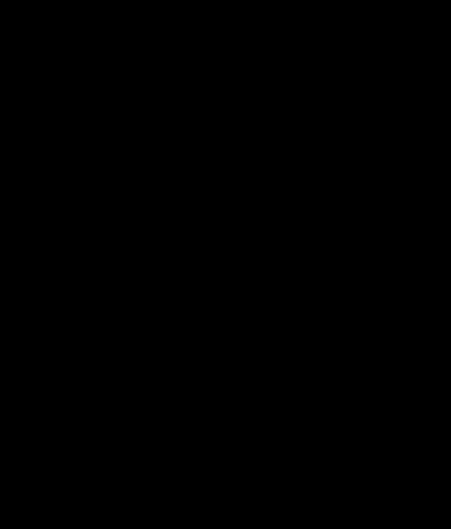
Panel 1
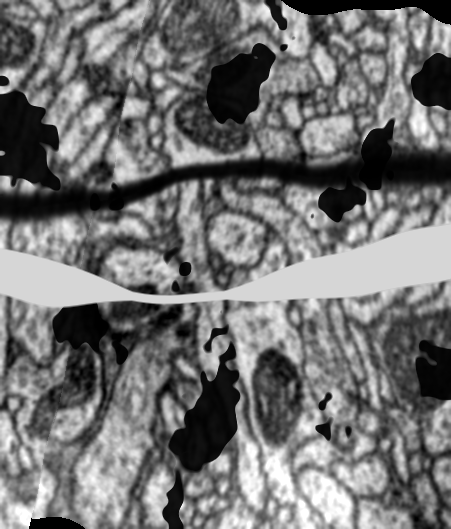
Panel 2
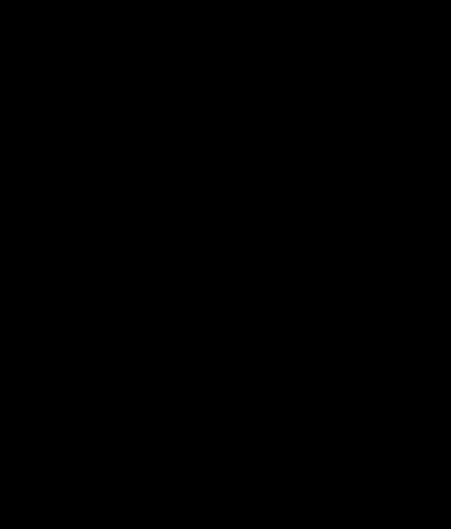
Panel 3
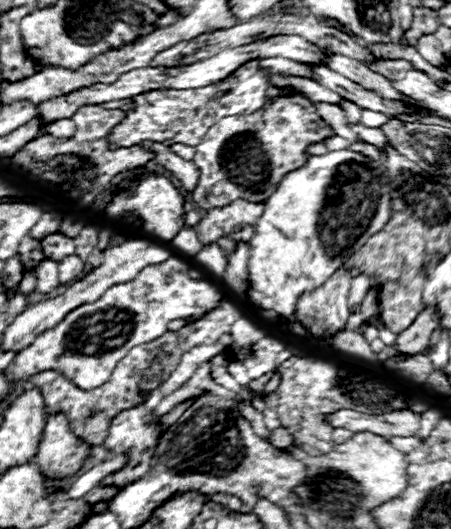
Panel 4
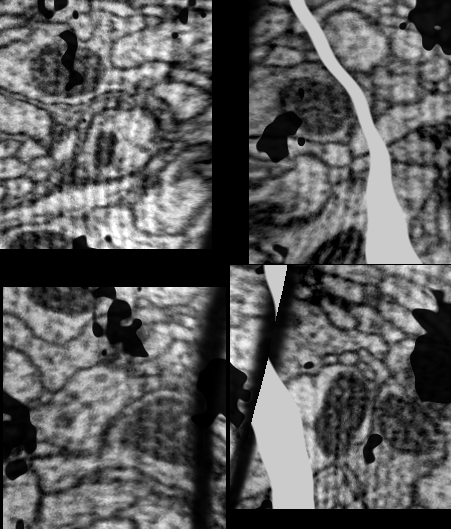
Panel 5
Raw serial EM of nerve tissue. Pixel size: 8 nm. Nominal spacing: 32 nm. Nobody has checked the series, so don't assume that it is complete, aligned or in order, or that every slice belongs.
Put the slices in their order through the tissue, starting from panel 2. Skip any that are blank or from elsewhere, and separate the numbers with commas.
2, 4, 5

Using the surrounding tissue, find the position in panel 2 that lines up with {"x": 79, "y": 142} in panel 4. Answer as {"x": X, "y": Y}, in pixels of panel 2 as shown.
{"x": 34, "y": 393}

